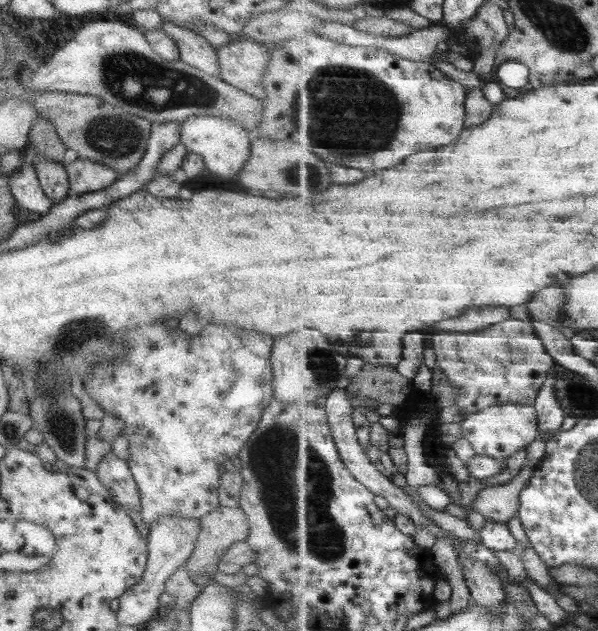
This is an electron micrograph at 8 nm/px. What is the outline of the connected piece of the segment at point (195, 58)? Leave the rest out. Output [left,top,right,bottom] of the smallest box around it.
[161,22,219,76]

